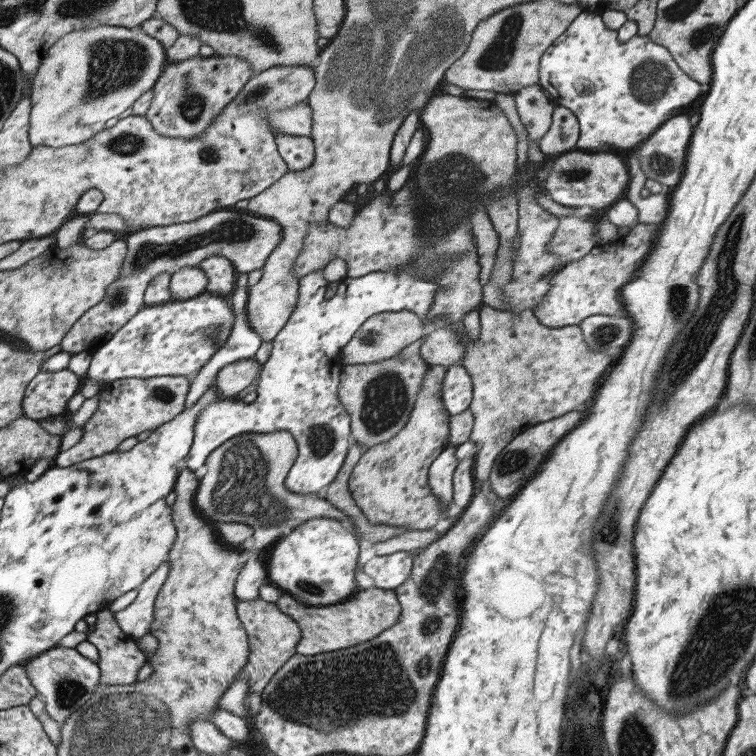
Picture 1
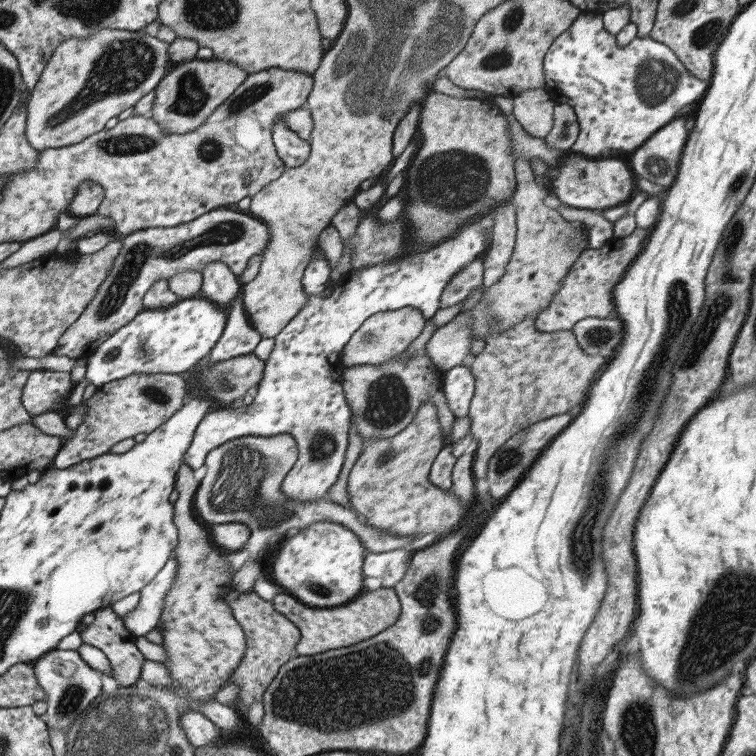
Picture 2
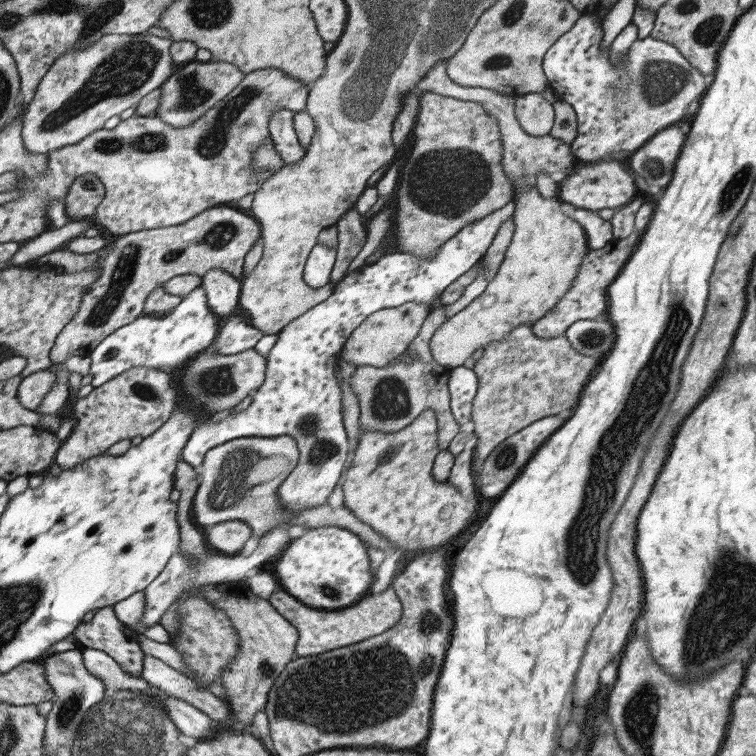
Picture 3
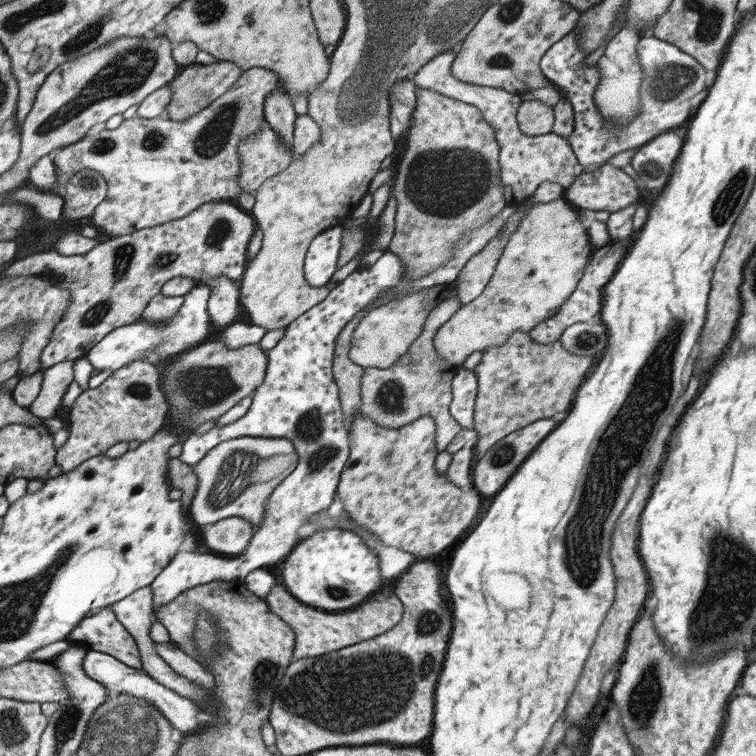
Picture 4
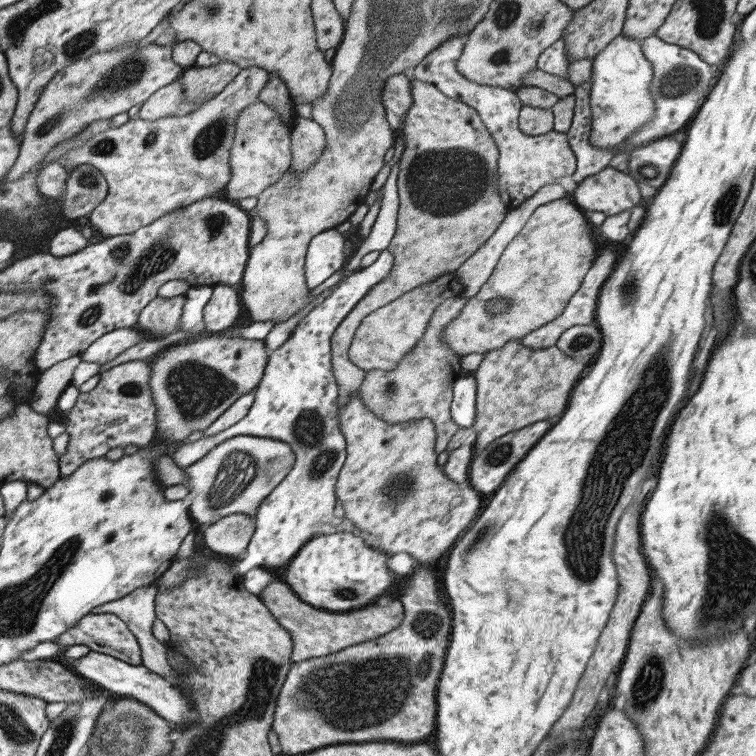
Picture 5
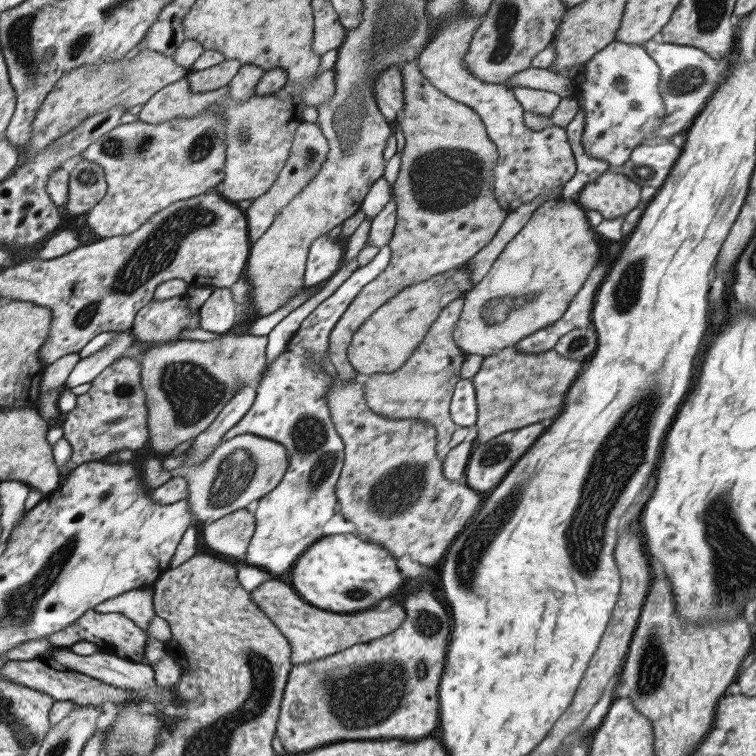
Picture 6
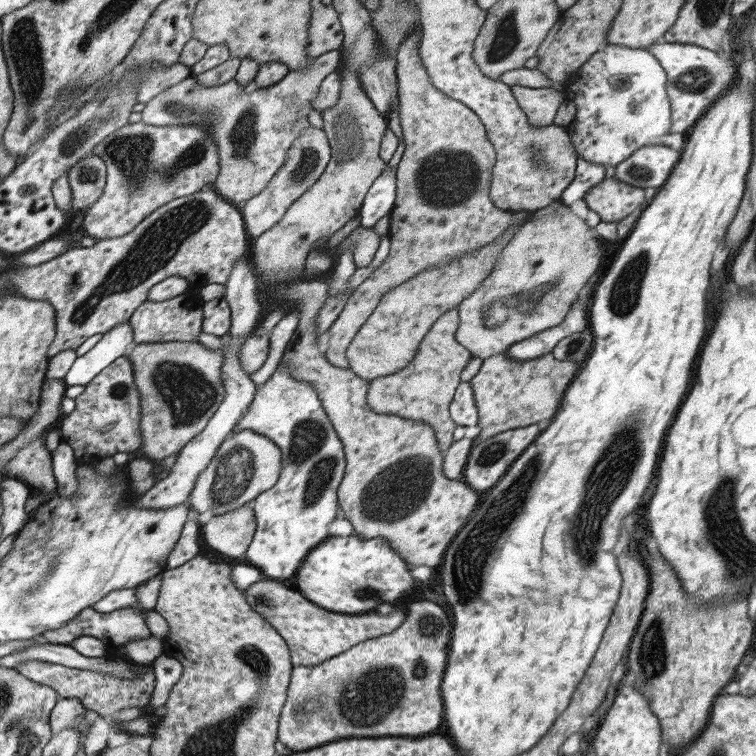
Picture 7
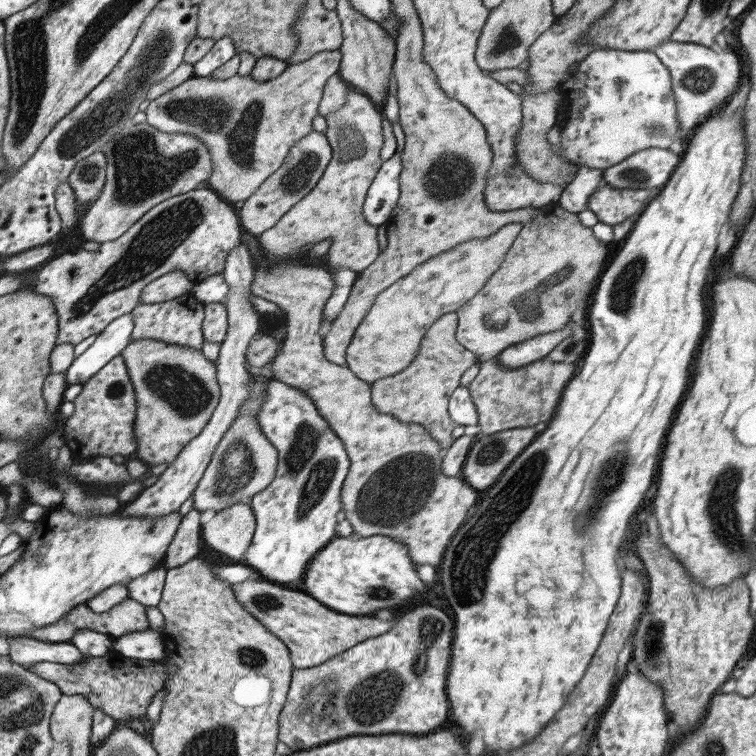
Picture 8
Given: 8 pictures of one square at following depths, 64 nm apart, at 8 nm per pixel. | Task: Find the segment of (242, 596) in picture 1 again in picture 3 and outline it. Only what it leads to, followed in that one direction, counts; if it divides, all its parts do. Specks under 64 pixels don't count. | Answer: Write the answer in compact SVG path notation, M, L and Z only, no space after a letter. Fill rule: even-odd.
M291 436L277 438L239 438L217 448L211 448L201 462L201 482L191 502L191 512L201 526L215 526L227 520L241 520L251 528L251 536L261 538L265 532L279 524L295 524L303 528L321 528L321 526L337 526L341 530L357 534L365 546L383 550L389 542L377 534L371 526L357 520L357 516L345 506L331 510L327 504L317 508L307 508L301 518L293 518L291 510L277 500L279 484L293 472L299 462L297 442ZM293 518L293 520L285 520Z

